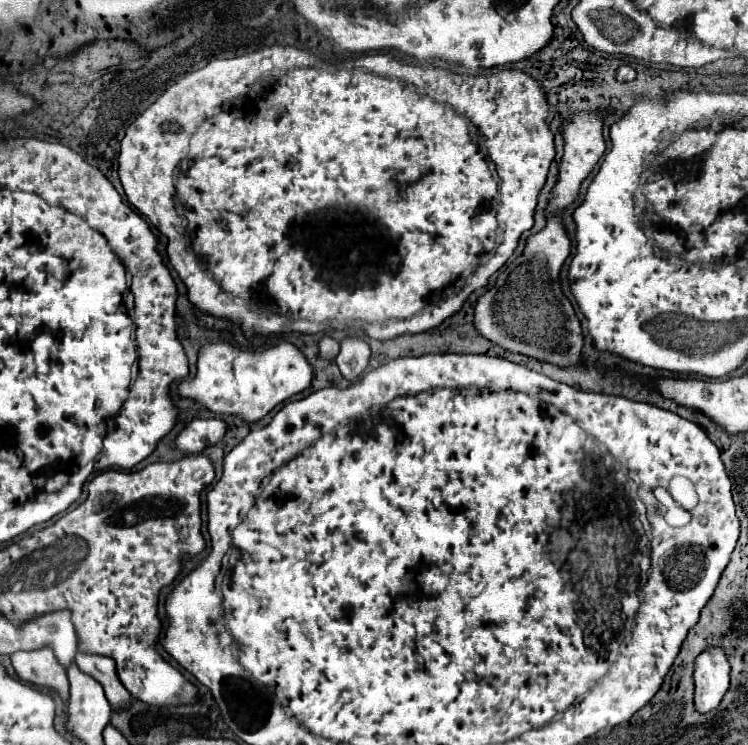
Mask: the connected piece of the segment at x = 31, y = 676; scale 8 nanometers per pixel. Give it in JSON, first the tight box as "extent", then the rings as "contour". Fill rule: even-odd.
{"extent":[10,648,70,702],"contour":[[[42,648],[40,652],[16,652],[10,656],[10,660],[20,680],[36,686],[52,688],[60,694],[64,702],[68,702],[70,684],[66,678],[66,670],[60,668],[60,664],[56,664],[48,648]]]}

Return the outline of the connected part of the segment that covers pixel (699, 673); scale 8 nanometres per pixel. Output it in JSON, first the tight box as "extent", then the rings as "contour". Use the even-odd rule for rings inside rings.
{"extent":[694,648,730,714],"contour":[[[710,648],[698,654],[694,680],[696,680],[696,710],[700,714],[706,714],[720,704],[728,690],[730,682],[728,672],[730,664],[724,652],[720,652],[720,648]]]}

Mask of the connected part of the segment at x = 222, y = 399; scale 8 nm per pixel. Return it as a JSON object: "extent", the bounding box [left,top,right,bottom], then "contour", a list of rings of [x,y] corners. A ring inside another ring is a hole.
{"extent":[180,342,314,422],"contour":[[[226,342],[204,344],[198,354],[198,372],[192,382],[182,382],[180,396],[192,398],[214,414],[236,414],[246,422],[264,418],[276,404],[306,390],[314,370],[304,354],[290,342],[280,342],[258,352],[242,350]]]}

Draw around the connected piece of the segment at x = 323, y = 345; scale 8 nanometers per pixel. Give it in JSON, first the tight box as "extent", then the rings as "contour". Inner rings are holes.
{"extent":[318,336,340,360],"contour":[[[322,336],[318,348],[320,348],[320,356],[322,356],[324,360],[334,360],[334,358],[338,356],[338,348],[340,348],[340,344],[338,344],[336,340],[332,340],[330,336]]]}

